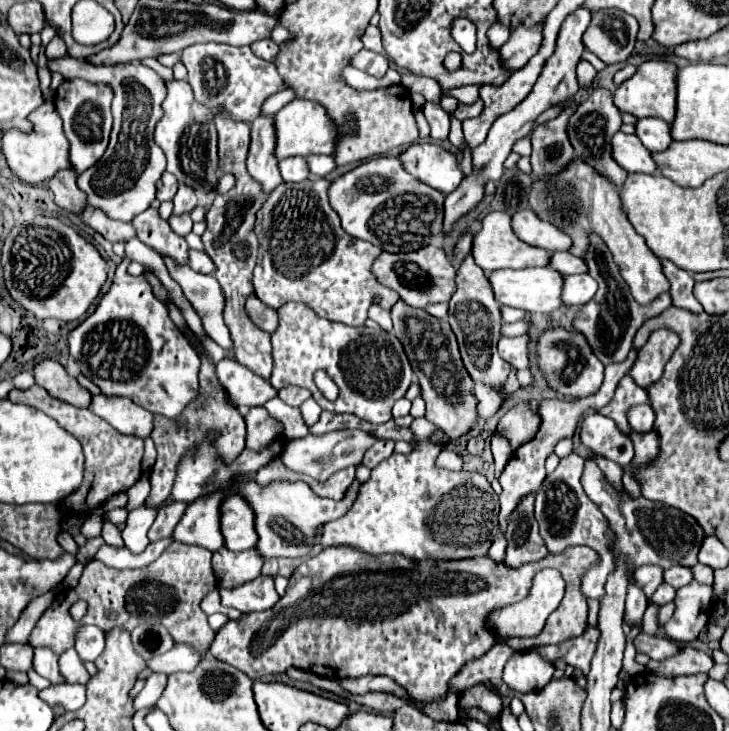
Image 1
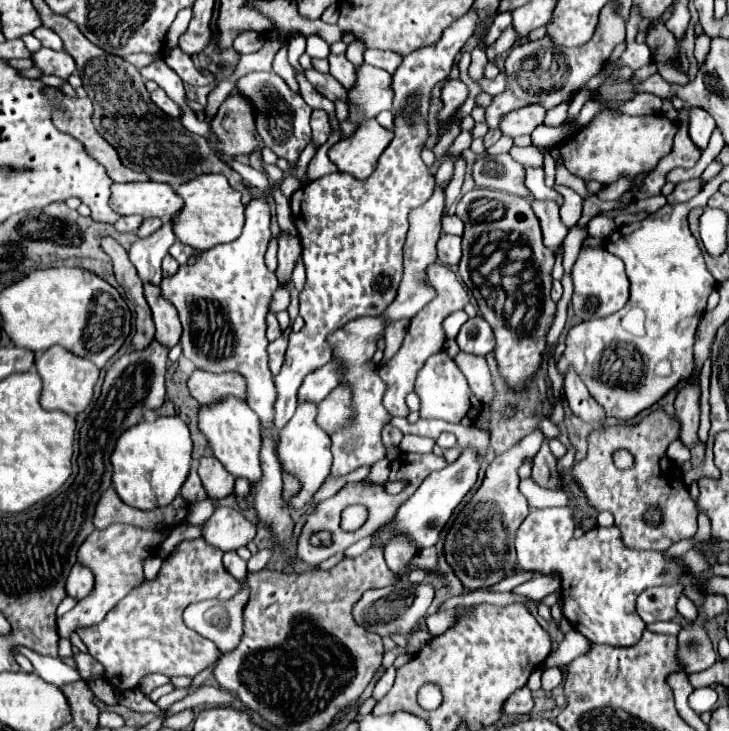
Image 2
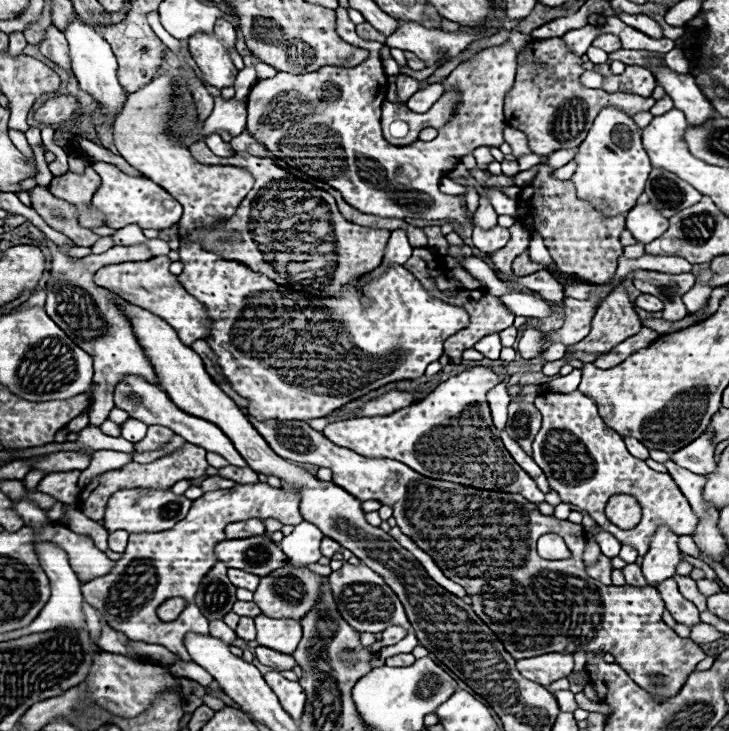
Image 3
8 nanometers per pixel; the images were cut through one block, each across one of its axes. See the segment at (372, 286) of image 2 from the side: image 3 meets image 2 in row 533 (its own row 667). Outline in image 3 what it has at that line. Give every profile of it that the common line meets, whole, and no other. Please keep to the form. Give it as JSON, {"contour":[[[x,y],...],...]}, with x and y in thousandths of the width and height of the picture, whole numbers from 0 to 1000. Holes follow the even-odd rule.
{"contour":[[[354,884],[348,889],[348,897],[357,908],[362,911],[370,911],[376,917],[401,917],[406,911],[406,903],[398,897],[398,895],[384,895],[379,889],[370,889],[370,886],[362,886],[362,884]]]}

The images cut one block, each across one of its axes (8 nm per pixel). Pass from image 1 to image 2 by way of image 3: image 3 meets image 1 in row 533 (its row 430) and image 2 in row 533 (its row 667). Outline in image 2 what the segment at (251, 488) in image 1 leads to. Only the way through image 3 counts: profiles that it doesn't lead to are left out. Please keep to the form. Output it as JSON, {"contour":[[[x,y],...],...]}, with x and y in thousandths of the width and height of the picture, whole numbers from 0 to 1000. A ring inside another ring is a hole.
{"contour":[[[894,564],[875,580],[815,585],[804,627],[782,643],[782,657],[796,665],[807,689],[818,700],[840,700],[856,744],[867,752],[914,752],[933,739],[952,736],[957,725],[955,692],[933,654],[933,637],[919,632],[914,624],[916,607],[930,599],[930,585],[927,572],[911,564]],[[850,613],[864,616],[870,624],[872,635],[867,643],[848,643],[842,637],[840,621]],[[892,695],[903,695],[908,700],[908,714],[903,720],[892,720],[883,709]]]}

